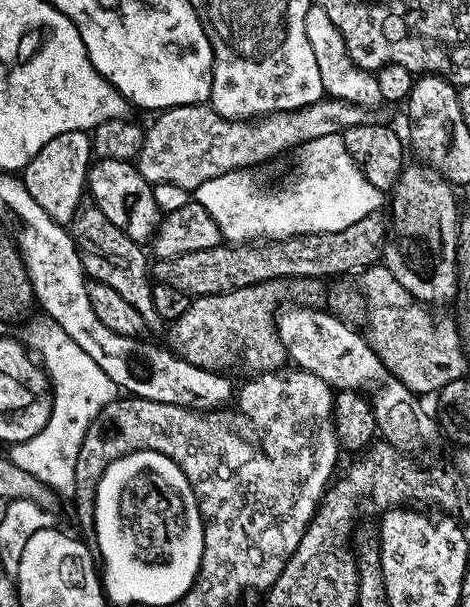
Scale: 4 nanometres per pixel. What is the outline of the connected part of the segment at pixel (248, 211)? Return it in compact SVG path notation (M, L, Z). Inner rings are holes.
M340 133L319 136L305 143L296 151L298 162L294 164L289 178L281 182L281 186L268 186L256 178L252 169L232 170L223 176L215 176L195 191L195 201L203 204L218 222L227 221L233 225L233 230L241 240L268 240L270 243L284 242L291 238L301 238L305 234L322 234L323 232L339 232L343 228L351 228L355 220L363 220L371 212L381 210L383 192L375 188L363 176L363 172L351 160L345 147L344 137Z

